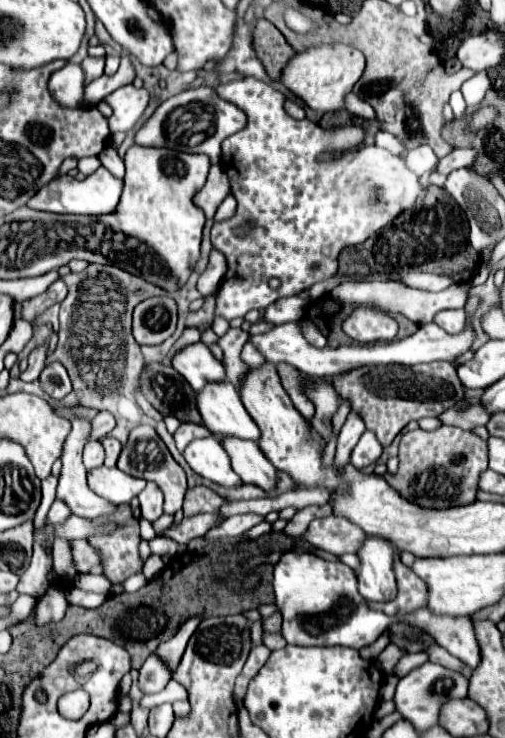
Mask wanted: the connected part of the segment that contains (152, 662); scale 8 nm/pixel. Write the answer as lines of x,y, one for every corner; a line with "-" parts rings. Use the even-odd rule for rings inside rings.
150,655
144,661
144,665
140,667
138,687
142,693
152,695
152,693
158,693
160,689
164,689
170,679
172,679
172,673
170,673
168,665
158,655

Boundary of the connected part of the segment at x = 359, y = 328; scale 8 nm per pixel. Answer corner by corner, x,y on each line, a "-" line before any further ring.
358,307
350,317
344,319
342,331
356,343
374,343
374,341
392,341
399,330
398,323
388,314
378,309

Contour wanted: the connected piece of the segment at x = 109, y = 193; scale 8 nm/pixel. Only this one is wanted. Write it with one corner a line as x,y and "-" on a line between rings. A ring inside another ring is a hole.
98,167
92,175
88,175
86,179
78,181
74,177
68,175
58,175
50,181
50,185
44,185
42,189
38,189
38,193
34,193
34,197
30,197
30,201
26,203
30,209
38,209
38,211
50,211
50,213
76,213
76,215
104,215
104,213
112,213
120,201
120,193
122,193
124,183
120,179
116,179
106,167

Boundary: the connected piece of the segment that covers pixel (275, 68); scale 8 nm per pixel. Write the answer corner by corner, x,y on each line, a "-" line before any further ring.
258,17
252,31
252,47
262,61
270,79
278,81
282,73
282,65
294,55
294,49
288,45
284,35
264,17

